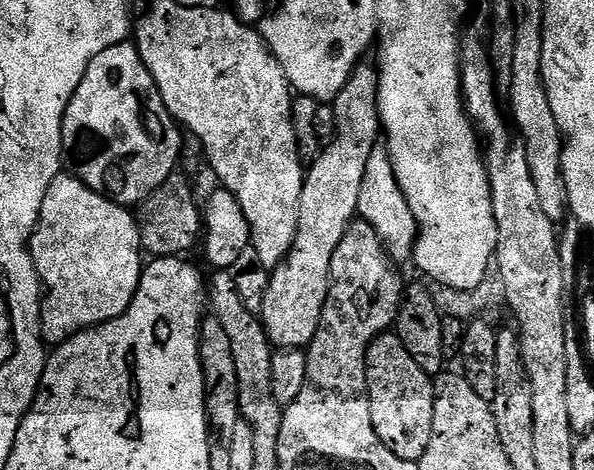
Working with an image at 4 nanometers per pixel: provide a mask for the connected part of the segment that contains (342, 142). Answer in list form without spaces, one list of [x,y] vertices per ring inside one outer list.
[[[357,63],[342,90],[331,101],[332,141],[325,148],[323,145],[322,151],[311,161],[312,168],[310,164],[307,169],[298,202],[298,226],[292,249],[268,278],[262,323],[269,341],[280,350],[303,349],[314,338],[324,299],[328,296],[332,255],[349,224],[357,219],[362,174],[366,174],[366,162],[382,136],[378,106],[380,80],[373,65],[371,68],[364,63]]]

